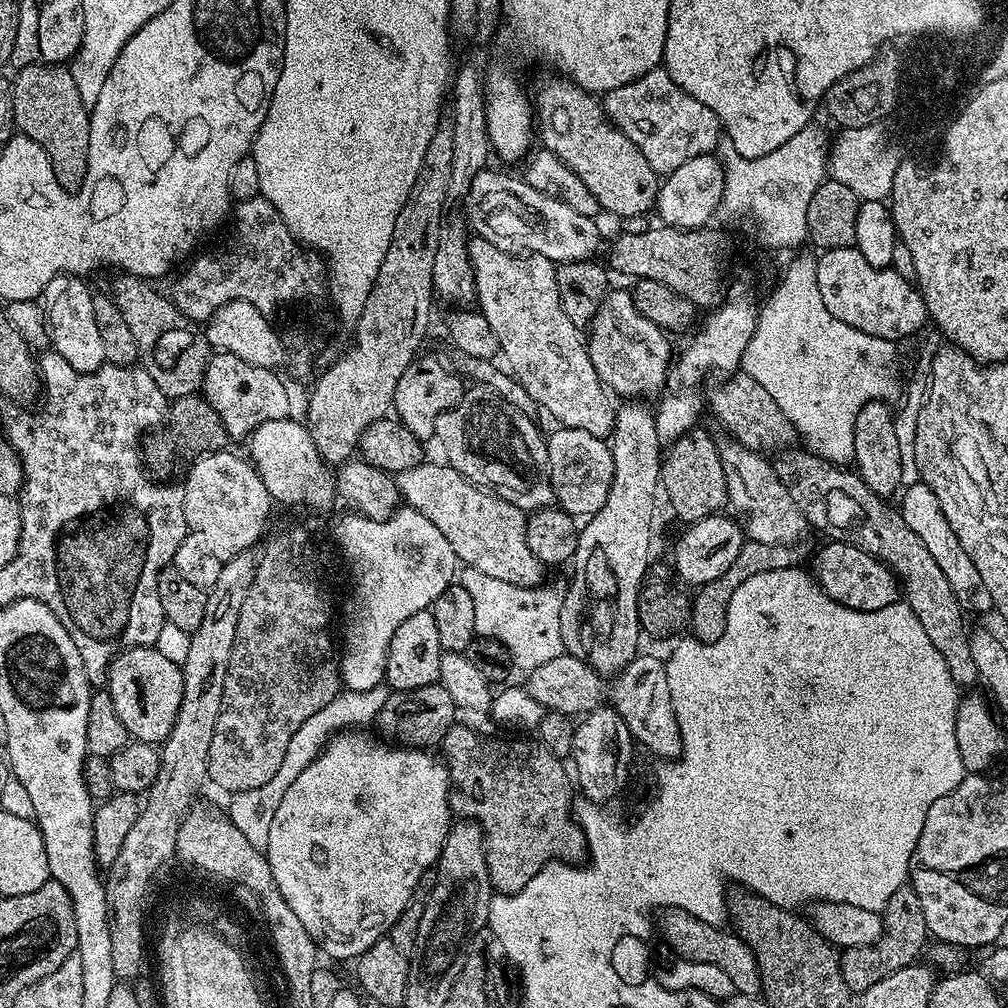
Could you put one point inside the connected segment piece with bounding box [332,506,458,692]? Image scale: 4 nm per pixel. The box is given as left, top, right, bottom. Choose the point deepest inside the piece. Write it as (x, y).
(401, 564)

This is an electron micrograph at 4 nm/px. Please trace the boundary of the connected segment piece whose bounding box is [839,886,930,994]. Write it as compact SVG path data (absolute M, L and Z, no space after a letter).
M911 886L894 890L894 894L890 894L890 902L886 902L882 915L884 931L877 941L872 945L846 948L839 953L840 973L842 978L846 978L846 986L851 988L853 993L864 993L882 978L917 963L929 943L930 933L926 926L926 914L922 914L922 902L918 902L918 894Z

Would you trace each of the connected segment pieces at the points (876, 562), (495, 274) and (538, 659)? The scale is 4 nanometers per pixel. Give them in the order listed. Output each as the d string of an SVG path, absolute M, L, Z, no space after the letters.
M842 540L828 542L817 554L814 579L831 600L859 612L882 610L898 600L898 581L894 573L876 556Z
M479 238L468 240L468 257L476 279L474 300L480 303L478 311L489 322L490 330L500 344L499 351L508 359L511 375L516 377L526 394L530 394L533 405L537 409L545 408L557 420L557 425L586 430L586 434L601 438L611 437L612 428L616 425L617 405L612 404L609 389L598 378L594 362L590 362L581 329L576 328L574 322L566 318L566 310L562 310L554 261L531 254L503 252L498 250L498 246Z
M470 567L461 571L460 583L473 599L477 635L502 642L519 671L532 671L565 653L561 632L561 608L564 600L561 589L556 590L550 584L534 588L518 587Z

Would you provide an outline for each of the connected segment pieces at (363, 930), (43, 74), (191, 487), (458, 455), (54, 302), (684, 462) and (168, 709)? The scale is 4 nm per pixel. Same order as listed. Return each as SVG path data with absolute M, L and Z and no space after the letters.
M341 730L329 739L324 745L323 752L294 778L294 786L286 790L286 795L282 797L282 802L274 814L274 823L270 826L270 842L266 849L270 874L274 874L276 888L282 890L282 898L286 898L290 910L298 914L298 922L306 926L310 938L318 945L319 951L328 956L333 956L336 960L355 961L374 946L374 942L385 939L388 931L394 926L398 914L406 910L406 906L414 899L412 892L416 888L416 883L424 876L424 871L431 869L440 856L442 846L446 842L446 834L450 827L450 809L448 807L448 794L450 791L450 781L448 770L443 759L431 756L431 751L421 750L413 746L395 746L387 748L384 744L379 744L372 736L367 736L364 730Z
M25 64L19 69L12 85L12 109L16 119L16 127L25 136L35 142L37 149L48 159L51 179L58 182L66 191L73 194L80 191L88 169L90 154L90 115L89 105L82 102L82 94L78 94L78 86L74 86L74 78L67 67L54 64Z
M232 450L201 455L193 459L196 461L188 472L188 481L182 484L188 531L202 534L210 551L222 561L259 545L260 535L268 524L268 515L274 509L273 498L262 478L251 463L241 456L235 456Z
M472 386L458 406L438 414L435 439L440 440L443 459L450 467L481 486L491 486L495 495L531 514L538 508L549 507L554 500L546 471L546 436L536 429L532 418L487 387Z
M61 274L44 288L42 307L44 324L48 328L48 343L51 351L62 354L70 366L79 372L96 372L106 363L106 349L102 347L102 334L98 322L94 322L94 295L79 276Z
M703 426L691 428L684 436L671 441L669 450L663 457L660 466L660 483L662 492L668 495L676 516L684 520L685 525L698 522L707 516L717 515L720 507L728 504L728 483L722 470L722 458L717 441L708 437Z
M155 646L127 648L113 658L106 677L106 691L129 737L141 744L153 746L163 745L170 734L174 720L178 718L178 706L182 706L183 689L184 674L181 665L158 654Z

